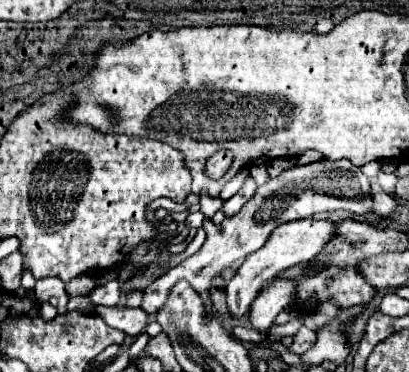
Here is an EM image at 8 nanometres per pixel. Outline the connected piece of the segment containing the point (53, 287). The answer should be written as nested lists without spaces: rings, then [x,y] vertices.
[[[46,277],[36,280],[34,293],[38,302],[42,302],[45,296],[54,295],[58,298],[58,314],[63,315],[68,311],[67,303],[69,297],[65,291],[65,283],[59,278]]]

